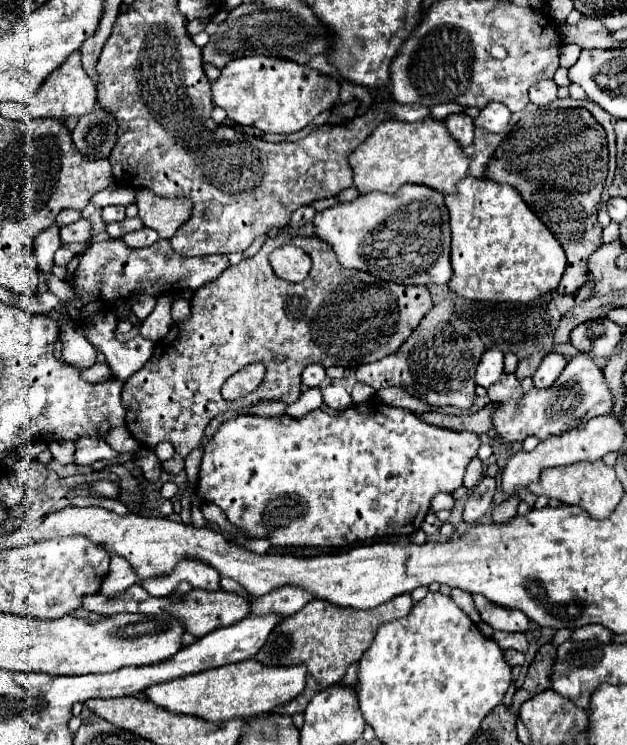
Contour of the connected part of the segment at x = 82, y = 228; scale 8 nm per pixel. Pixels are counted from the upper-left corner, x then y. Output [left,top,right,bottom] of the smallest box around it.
[60,218,92,244]

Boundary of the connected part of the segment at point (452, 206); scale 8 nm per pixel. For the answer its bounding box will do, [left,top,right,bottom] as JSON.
[444,176,566,304]

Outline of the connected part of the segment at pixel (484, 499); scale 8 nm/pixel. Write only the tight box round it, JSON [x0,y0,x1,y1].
[462,476,496,524]

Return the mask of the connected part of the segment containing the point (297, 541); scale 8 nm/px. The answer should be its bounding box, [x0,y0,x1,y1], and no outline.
[196,396,480,546]

